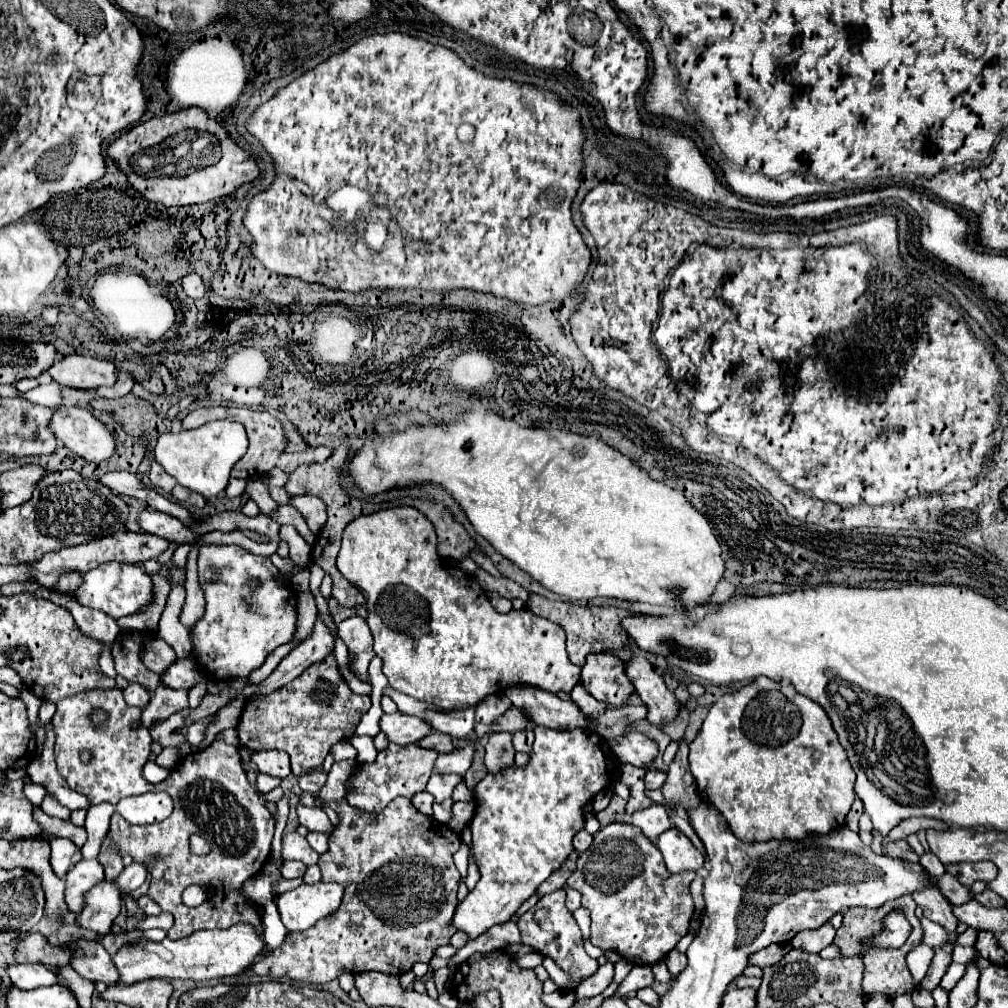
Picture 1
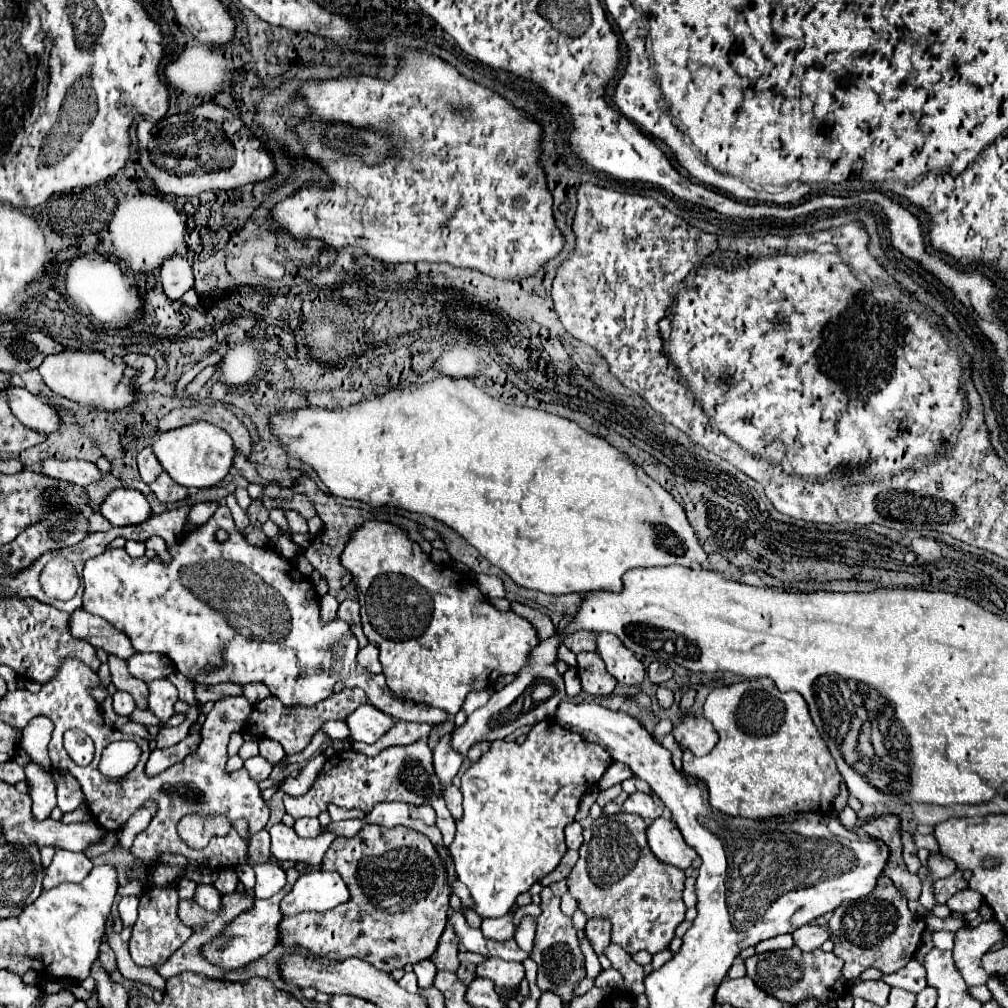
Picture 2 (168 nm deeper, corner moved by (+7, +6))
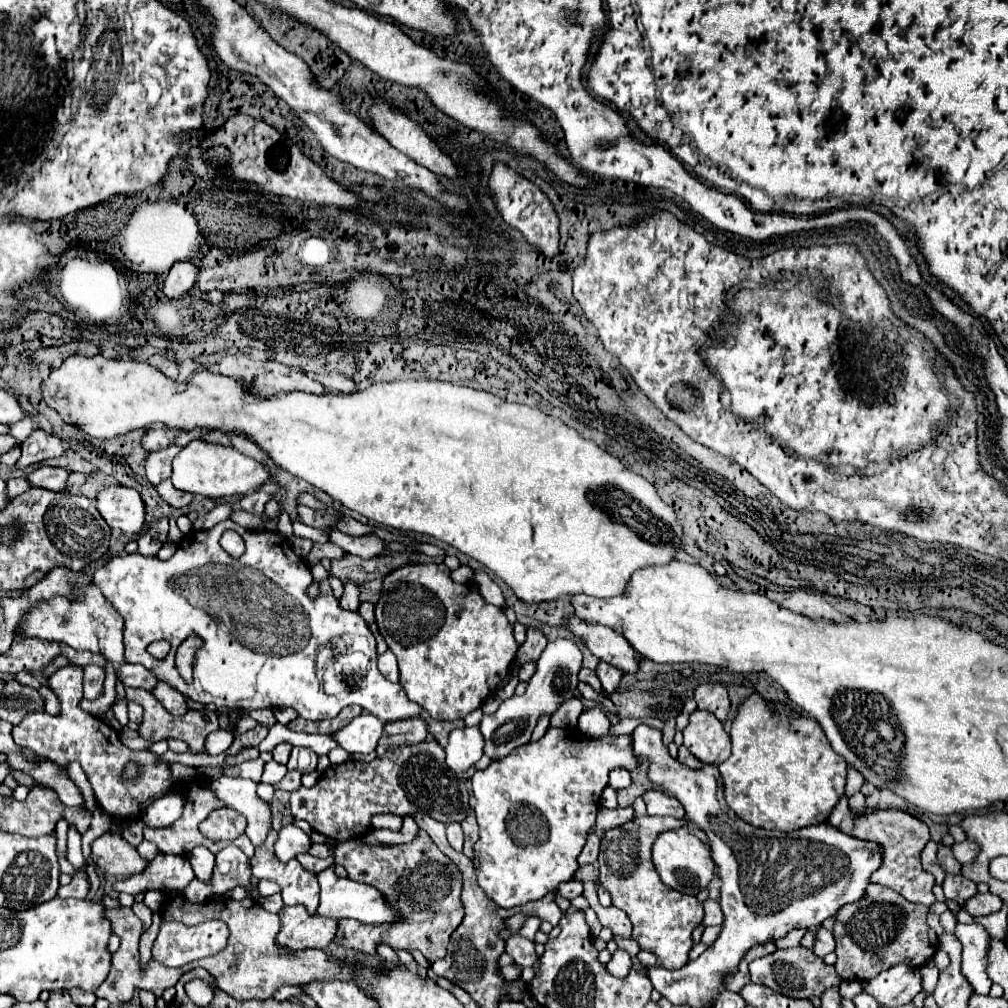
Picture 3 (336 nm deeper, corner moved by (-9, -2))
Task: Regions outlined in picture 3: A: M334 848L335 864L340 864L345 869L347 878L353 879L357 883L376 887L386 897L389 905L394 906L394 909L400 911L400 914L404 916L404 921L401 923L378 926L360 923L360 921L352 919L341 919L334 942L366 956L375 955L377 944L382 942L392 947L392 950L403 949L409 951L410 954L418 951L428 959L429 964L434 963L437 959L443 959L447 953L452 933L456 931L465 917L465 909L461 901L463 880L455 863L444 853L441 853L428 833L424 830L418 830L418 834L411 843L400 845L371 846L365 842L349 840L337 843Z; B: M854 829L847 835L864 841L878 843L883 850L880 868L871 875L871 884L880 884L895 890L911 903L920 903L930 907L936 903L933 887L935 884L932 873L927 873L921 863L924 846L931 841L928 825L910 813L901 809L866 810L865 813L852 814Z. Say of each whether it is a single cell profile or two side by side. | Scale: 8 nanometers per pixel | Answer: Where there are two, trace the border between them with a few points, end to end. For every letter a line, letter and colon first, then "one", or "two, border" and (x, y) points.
A: one
B: one

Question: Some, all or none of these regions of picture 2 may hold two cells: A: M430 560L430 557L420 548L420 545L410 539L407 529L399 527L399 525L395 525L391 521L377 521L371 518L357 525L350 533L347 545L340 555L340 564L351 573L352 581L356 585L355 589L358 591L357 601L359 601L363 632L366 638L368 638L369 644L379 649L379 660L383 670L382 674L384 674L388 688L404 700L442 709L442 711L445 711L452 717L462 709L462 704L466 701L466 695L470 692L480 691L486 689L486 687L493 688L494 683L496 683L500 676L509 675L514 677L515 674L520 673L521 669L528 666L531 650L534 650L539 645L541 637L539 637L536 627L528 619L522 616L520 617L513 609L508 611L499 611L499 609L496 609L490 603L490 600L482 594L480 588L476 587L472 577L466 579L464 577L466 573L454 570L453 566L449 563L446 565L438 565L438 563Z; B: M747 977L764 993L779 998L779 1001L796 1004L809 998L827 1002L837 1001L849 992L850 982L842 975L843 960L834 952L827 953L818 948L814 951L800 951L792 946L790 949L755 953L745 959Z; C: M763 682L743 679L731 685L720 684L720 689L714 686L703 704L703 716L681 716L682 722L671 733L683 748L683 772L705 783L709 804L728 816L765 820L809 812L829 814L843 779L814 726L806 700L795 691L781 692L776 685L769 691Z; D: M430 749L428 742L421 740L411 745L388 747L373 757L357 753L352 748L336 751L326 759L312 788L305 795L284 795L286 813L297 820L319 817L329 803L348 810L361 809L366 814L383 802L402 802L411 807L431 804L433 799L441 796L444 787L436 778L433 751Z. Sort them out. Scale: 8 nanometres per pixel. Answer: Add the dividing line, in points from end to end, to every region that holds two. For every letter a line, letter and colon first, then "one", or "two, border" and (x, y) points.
A: one
B: one
C: two, border (702, 716), (717, 735), (715, 744), (699, 756), (687, 748), (683, 749)
D: one

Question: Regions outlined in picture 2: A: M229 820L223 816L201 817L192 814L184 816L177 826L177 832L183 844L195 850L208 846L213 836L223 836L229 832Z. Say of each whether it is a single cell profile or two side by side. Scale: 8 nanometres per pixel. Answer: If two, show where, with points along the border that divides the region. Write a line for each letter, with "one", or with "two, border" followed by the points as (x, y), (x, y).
A: one

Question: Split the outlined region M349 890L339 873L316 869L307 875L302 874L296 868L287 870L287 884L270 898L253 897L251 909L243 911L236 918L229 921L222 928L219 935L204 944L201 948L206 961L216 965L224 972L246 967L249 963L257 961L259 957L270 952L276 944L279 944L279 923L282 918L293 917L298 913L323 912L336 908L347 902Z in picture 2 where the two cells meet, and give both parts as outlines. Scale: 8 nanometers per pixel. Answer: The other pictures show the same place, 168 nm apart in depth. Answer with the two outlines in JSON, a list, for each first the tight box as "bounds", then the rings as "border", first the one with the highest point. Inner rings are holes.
[{"bounds":[201,868,301,972],"border":[[[289,868],[287,870],[287,884],[276,892],[276,895],[270,898],[253,897],[253,906],[251,909],[243,911],[236,918],[229,921],[227,925],[222,928],[219,935],[212,938],[211,941],[204,944],[201,948],[206,961],[216,965],[224,972],[232,972],[233,970],[246,967],[249,963],[257,961],[259,957],[270,952],[276,944],[279,944],[279,923],[283,918],[280,914],[279,903],[280,900],[288,894],[290,888],[295,885],[296,880],[301,876],[301,872],[296,868]]]},{"bounds":[279,869,348,918],"border":[[[316,869],[307,875],[301,874],[280,900],[279,909],[283,918],[293,917],[298,913],[328,911],[348,898],[348,886],[339,873]]]}]

